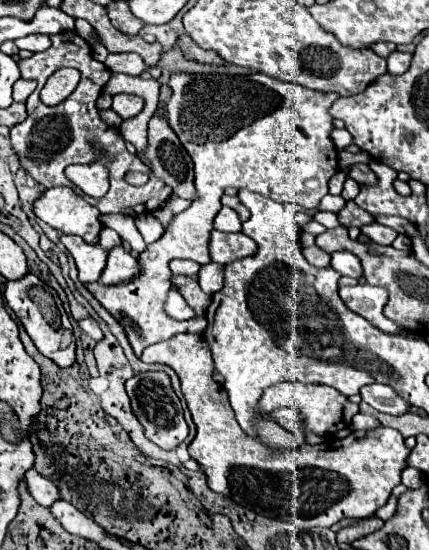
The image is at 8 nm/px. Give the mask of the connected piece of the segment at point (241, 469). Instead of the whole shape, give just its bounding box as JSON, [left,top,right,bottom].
[141,333,411,531]

